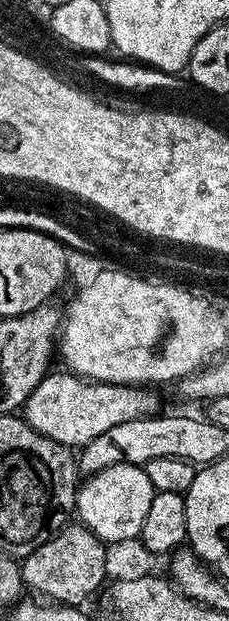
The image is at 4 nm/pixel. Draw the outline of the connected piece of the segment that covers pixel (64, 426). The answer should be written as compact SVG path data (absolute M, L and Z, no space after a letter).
M61 369L58 375L46 373L43 381L35 385L35 389L29 394L29 399L23 408L23 418L30 423L35 430L51 437L51 441L59 441L59 445L70 449L80 449L86 447L99 433L107 433L111 425L123 425L123 421L135 421L144 419L147 415L158 414L156 390L145 385L134 385L125 387L122 383L95 383L91 379L83 379L79 375L74 375L68 370Z

